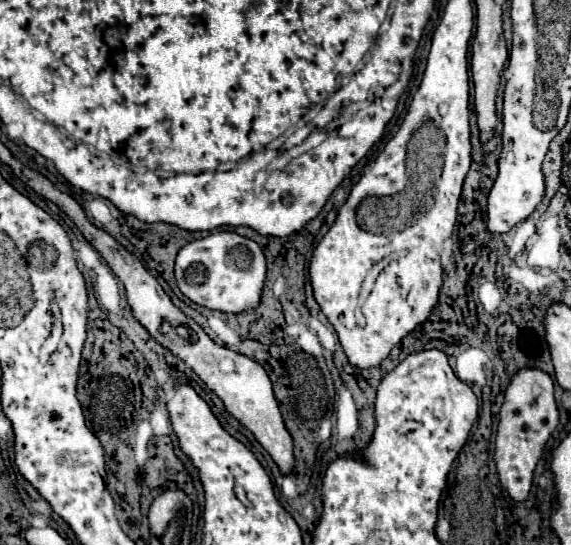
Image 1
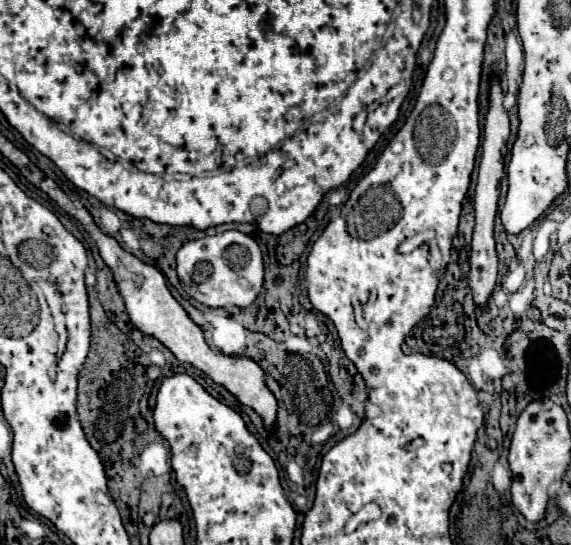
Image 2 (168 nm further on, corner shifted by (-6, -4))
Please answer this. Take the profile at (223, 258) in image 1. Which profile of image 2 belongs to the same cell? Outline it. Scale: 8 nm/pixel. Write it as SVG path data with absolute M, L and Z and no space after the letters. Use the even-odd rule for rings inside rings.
M225 231L221 235L207 235L195 241L187 241L177 251L177 275L183 283L183 287L189 291L191 297L195 297L199 303L209 307L225 307L229 303L247 307L255 301L263 287L263 255L259 245L241 231Z

